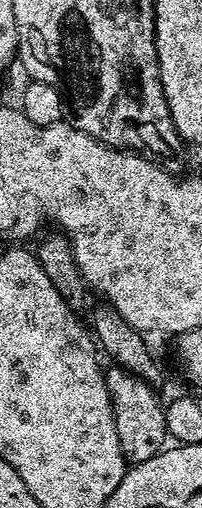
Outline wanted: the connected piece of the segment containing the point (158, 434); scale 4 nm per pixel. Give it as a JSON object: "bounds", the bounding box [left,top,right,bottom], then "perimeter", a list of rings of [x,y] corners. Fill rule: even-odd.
{"bounds":[104,367,169,465],"perimeter":[[[112,367],[105,372],[104,382],[112,400],[112,418],[118,431],[118,443],[124,452],[125,462],[137,465],[146,459],[154,459],[166,447],[169,440],[166,427],[165,406],[160,405],[156,393],[149,382],[135,377],[130,371]]]}

